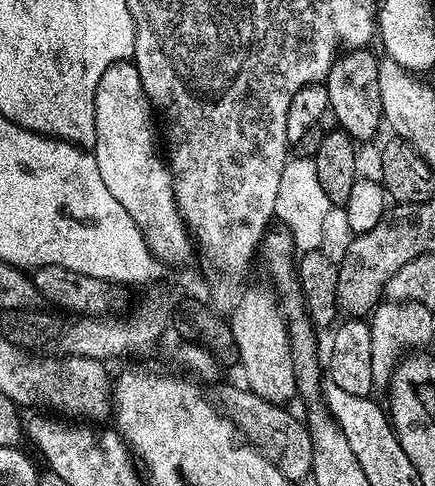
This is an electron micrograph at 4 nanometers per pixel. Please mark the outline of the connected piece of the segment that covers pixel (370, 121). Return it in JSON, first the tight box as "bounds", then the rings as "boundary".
{"bounds":[323,50,383,142],"boundary":[[[369,50],[345,51],[334,59],[323,83],[329,95],[329,112],[337,119],[336,127],[346,132],[354,142],[361,142],[371,139],[380,128],[383,128],[381,99],[377,85],[379,60],[378,57],[373,57]]]}

